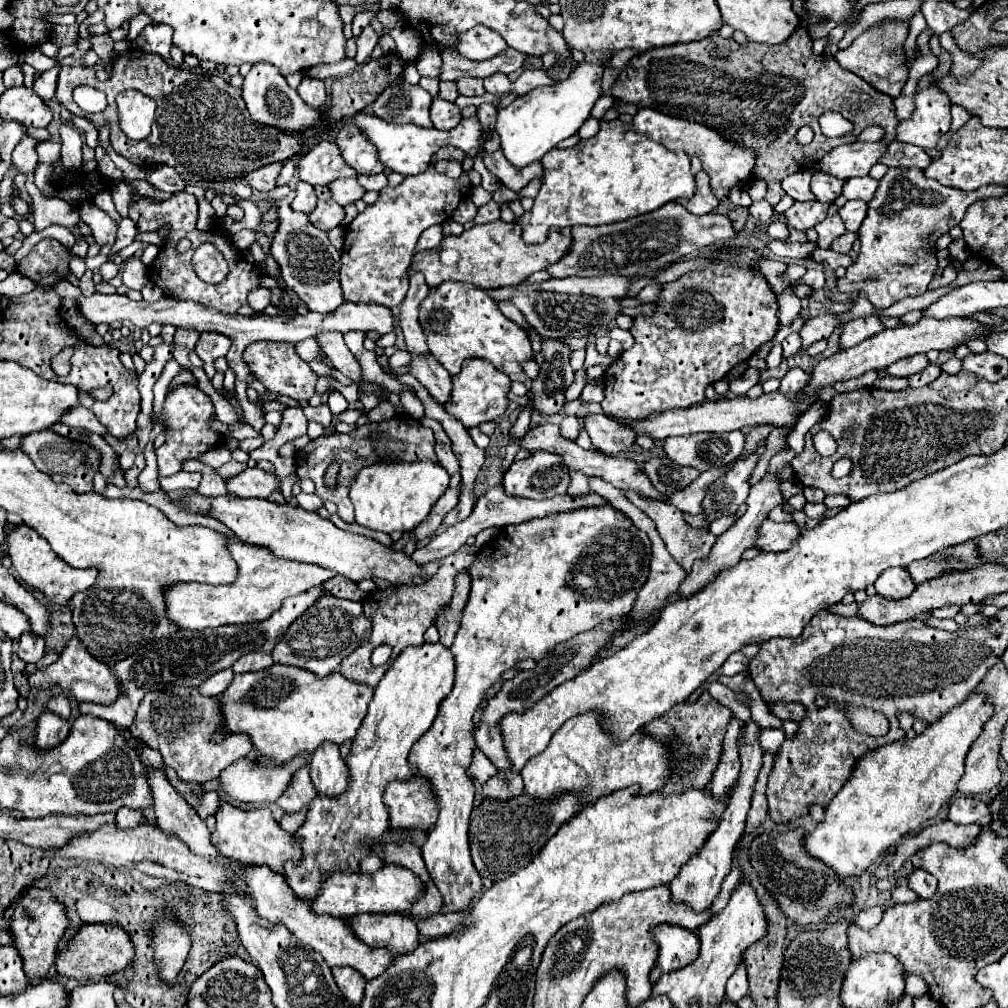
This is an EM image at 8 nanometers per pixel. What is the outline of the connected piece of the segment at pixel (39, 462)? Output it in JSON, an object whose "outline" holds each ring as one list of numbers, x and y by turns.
{"outline":[[48,429,22,437,20,449,34,461,34,465,40,471,48,473,54,483,66,483,78,493,92,491,92,477,94,477,94,473,98,469,98,463,100,463,100,451,98,449,94,449,94,447,90,447,86,443,72,441,68,437,52,433]]}

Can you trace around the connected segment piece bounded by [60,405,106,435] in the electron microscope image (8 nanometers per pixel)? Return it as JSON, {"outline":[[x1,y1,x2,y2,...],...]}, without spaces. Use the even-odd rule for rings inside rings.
{"outline":[[76,405,72,409,68,409,62,417,60,423,68,425,68,427,76,427,76,429,84,429,84,431,94,431,98,435,104,435,104,427,100,425,100,421,96,421,94,413,82,405]]}

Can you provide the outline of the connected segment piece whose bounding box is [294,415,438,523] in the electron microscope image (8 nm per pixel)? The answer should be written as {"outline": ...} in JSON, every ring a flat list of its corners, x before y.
{"outline":[[392,417,390,421,382,421,382,423,366,423,364,427,358,427,356,431,348,433,348,435,328,435,328,437,318,437,312,439,302,451,298,451,296,459,296,475,300,479,312,479,316,483,316,495,318,495,318,481,322,479,326,467,336,461,340,463,340,477,338,477,338,491,334,493,334,497,322,497,322,499,330,499,338,505,338,517,346,523,354,523,354,509,352,509,352,501,348,497,350,485,354,481,354,477,358,475,360,469,364,469,366,465,376,465,376,463,414,463,414,461,422,461,422,459,430,459,434,463,438,463,438,457,434,453,434,433,432,429,424,427,418,419,412,417]]}

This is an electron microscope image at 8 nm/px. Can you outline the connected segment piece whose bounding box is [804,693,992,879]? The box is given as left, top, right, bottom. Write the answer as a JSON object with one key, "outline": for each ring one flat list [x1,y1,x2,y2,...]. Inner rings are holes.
{"outline":[[970,693,962,705,928,725,922,735,884,745,864,755,856,763,854,775,850,775,824,809,824,821,804,837,804,849,832,867,838,879,862,875,890,845,896,845,904,835,936,817,944,801,956,793,956,785,964,775,966,753,990,715,992,705,986,697]]}

